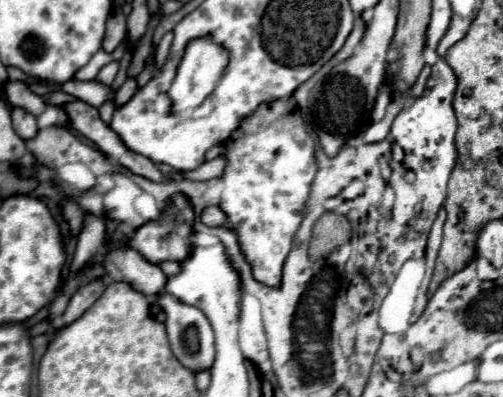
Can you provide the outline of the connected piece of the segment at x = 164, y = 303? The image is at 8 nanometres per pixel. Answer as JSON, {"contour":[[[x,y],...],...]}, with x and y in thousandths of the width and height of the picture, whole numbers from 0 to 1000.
{"contour":[[[324,736],[320,746],[308,751],[308,766],[320,771],[332,791],[328,821],[332,821],[332,846],[336,846],[336,866],[340,882],[348,892],[348,902],[380,927],[384,937],[416,927],[423,917],[423,897],[427,897],[427,877],[423,877],[423,826],[416,816],[416,806],[408,801],[408,791],[396,776],[384,776],[376,766],[364,766],[356,756],[348,756],[340,741]]]}

